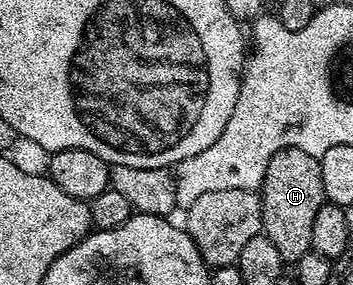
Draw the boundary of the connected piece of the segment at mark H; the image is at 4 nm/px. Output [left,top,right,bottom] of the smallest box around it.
[260,148,327,266]

